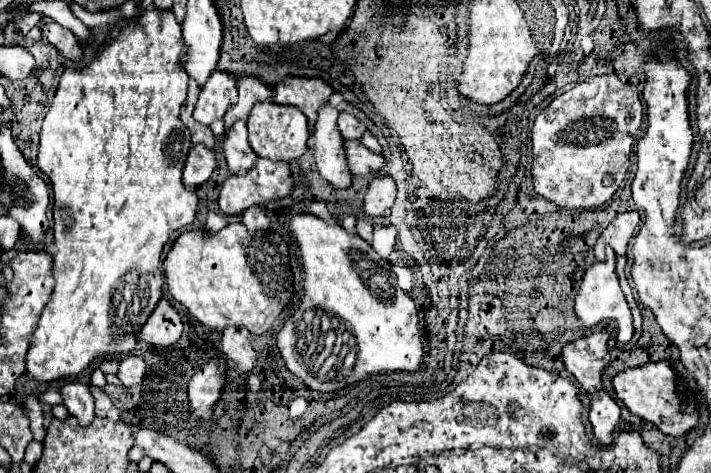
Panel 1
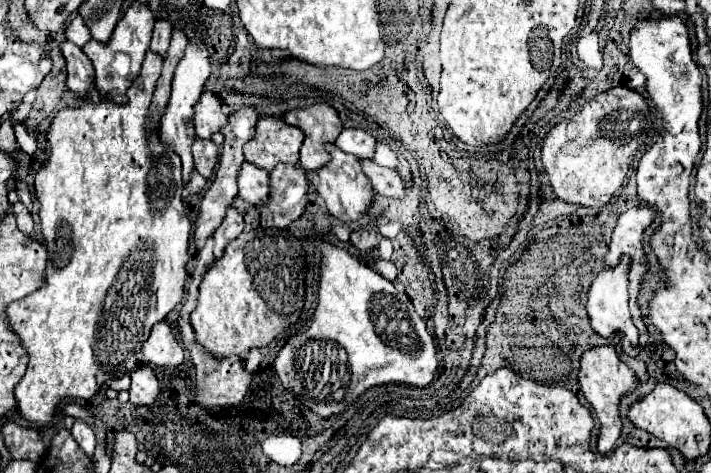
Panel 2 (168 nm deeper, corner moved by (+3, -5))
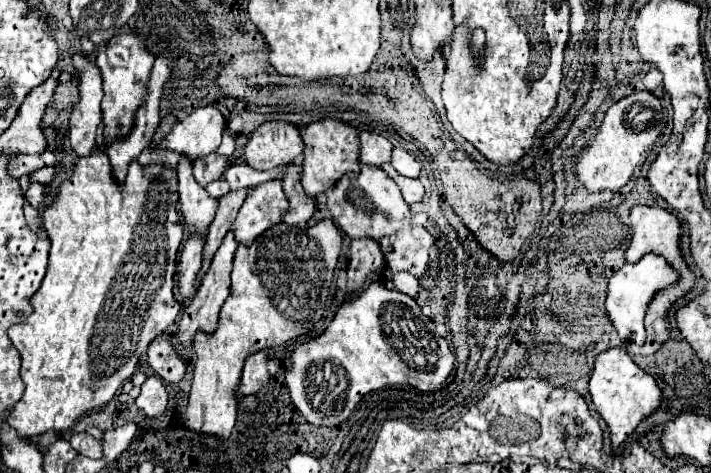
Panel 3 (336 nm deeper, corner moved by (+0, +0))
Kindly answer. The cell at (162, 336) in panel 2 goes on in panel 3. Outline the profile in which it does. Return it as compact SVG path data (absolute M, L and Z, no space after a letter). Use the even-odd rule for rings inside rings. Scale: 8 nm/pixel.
M163 336L155 338L155 342L151 342L147 360L149 360L149 366L155 370L155 374L173 388L179 386L181 380L185 378L185 362L181 360L181 356L173 348L173 344Z

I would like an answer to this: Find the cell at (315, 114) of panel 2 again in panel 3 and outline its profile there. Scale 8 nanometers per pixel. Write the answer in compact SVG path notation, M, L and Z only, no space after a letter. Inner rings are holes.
M321 120L317 124L301 128L301 136L305 142L305 162L303 162L301 182L311 198L321 198L347 172L359 172L361 142L359 142L359 132L355 134L353 126L339 120Z

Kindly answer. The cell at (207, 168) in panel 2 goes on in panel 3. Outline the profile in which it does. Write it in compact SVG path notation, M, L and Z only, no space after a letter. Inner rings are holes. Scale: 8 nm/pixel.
M209 154L207 158L201 158L201 160L195 160L193 162L193 176L195 180L199 182L199 186L207 186L209 182L215 182L215 180L221 180L223 178L223 172L227 168L227 158L225 156L219 156L219 154Z

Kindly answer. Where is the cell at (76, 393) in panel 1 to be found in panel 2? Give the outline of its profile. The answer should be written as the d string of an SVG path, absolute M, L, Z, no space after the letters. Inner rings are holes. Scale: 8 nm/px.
M76 419L74 421L74 427L72 427L72 435L76 439L76 443L86 451L86 455L94 455L94 447L96 447L96 437L94 437L94 431L92 427L82 421L82 419Z

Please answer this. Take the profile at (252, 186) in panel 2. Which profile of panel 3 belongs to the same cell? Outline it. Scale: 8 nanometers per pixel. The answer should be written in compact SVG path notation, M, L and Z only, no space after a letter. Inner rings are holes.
M271 180L255 186L247 200L243 202L231 232L239 244L251 246L255 238L259 238L265 230L279 224L283 214L287 212L289 202L283 194L281 180Z

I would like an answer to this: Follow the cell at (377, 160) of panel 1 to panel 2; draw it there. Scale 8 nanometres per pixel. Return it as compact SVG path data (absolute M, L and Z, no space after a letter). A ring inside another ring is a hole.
M362 159L360 167L362 167L364 175L370 179L376 193L386 195L386 197L402 197L404 195L406 183L400 179L400 175L394 169L380 167L372 159Z

